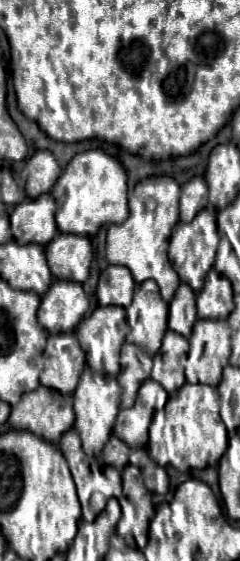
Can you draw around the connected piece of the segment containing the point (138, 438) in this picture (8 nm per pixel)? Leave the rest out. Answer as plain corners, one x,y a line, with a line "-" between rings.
152,379
144,381
138,391
136,403
130,409
122,409
118,413
118,419
114,425
114,435
132,449
148,445
148,427
152,421
158,389
160,389
160,385
156,381
152,381

